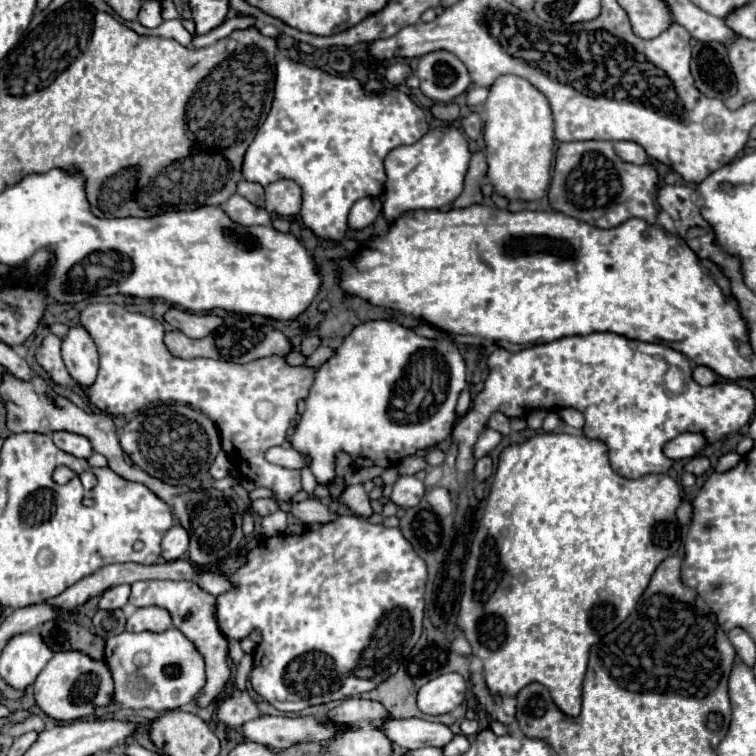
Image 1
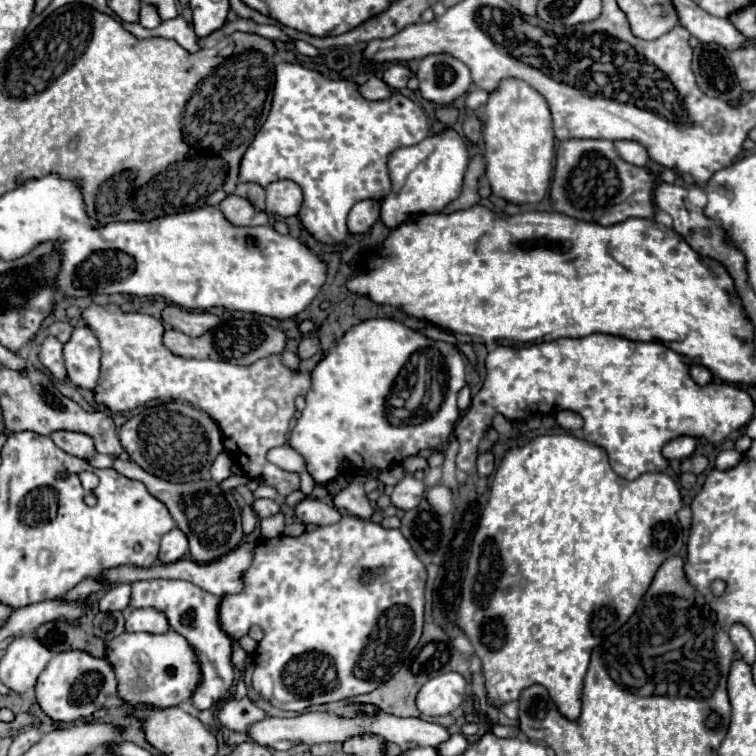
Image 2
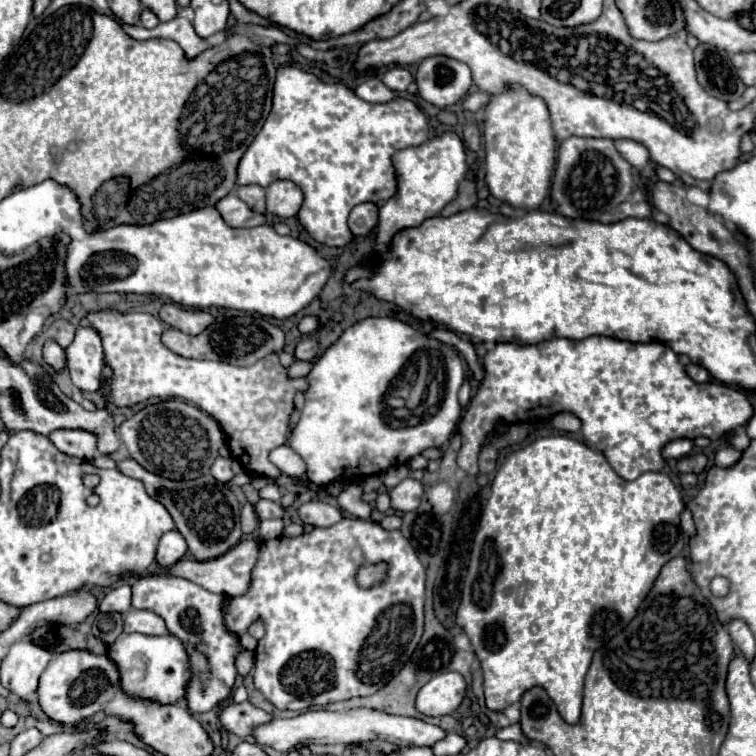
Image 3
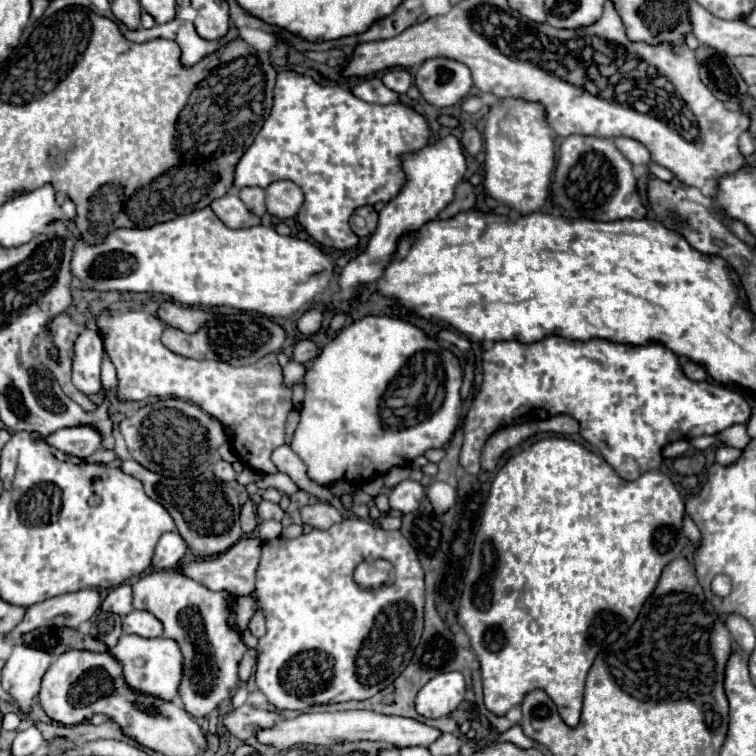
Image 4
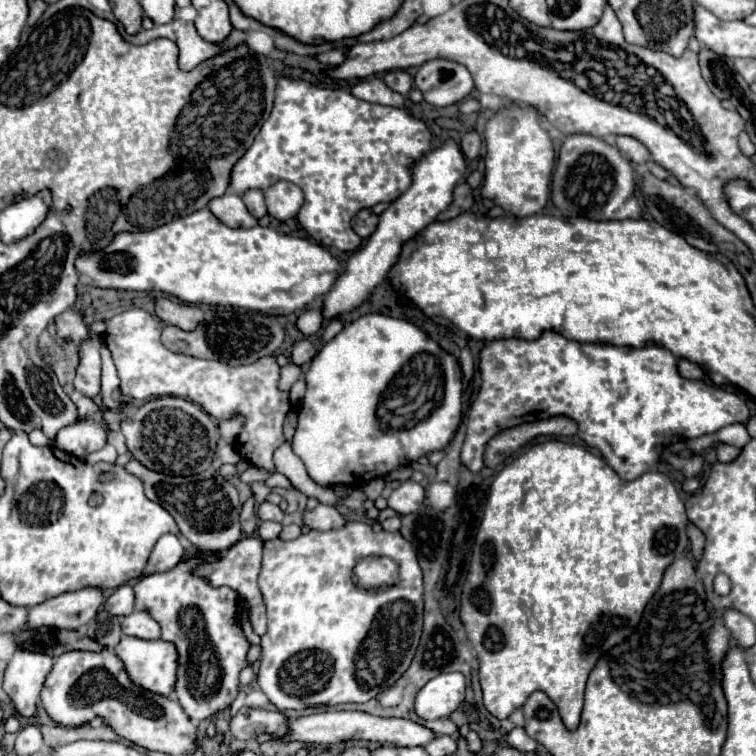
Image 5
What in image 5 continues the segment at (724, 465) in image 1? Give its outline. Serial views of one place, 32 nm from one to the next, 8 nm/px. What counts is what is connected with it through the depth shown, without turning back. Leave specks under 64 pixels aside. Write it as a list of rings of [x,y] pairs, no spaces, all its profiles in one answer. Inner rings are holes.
[[[718,444],[716,452],[718,452],[720,462],[732,462],[732,460],[736,460],[736,456],[740,456],[740,448],[734,448],[728,444]]]

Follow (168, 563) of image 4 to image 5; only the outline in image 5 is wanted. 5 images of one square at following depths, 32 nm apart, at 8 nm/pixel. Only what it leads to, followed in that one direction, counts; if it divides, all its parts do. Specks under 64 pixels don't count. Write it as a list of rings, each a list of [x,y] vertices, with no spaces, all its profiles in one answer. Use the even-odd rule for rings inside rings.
[[[164,534],[154,546],[144,574],[148,576],[154,572],[166,572],[174,568],[182,558],[184,558],[184,546],[180,544],[180,536]]]

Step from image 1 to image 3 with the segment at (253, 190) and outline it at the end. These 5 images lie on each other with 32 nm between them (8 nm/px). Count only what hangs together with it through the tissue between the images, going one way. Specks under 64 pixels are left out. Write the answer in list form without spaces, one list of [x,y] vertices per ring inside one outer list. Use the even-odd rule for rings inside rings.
[[[256,184],[236,186],[236,196],[240,196],[252,210],[266,212],[266,208],[264,208],[264,188],[262,186],[256,186]]]

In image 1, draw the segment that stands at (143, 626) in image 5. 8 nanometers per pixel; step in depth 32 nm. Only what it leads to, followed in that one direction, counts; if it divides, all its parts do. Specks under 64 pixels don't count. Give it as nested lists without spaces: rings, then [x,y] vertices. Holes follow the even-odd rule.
[[[148,606],[148,608],[138,608],[126,624],[128,632],[164,632],[172,628],[172,616],[168,616],[166,608],[156,608],[156,606]]]

